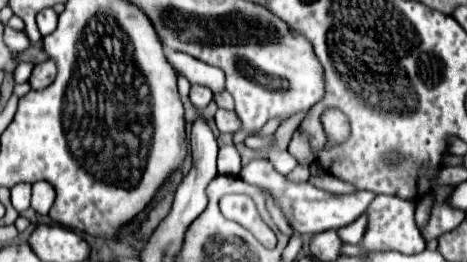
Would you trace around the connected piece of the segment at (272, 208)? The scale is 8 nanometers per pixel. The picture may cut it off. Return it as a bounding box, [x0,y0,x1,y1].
[268,199,294,237]

